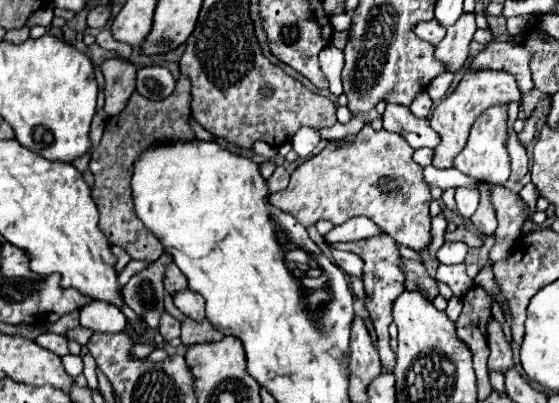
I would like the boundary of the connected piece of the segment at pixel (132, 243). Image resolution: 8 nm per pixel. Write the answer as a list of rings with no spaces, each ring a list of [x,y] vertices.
[[[184,74],[180,76],[176,90],[164,102],[152,102],[134,92],[122,114],[108,120],[104,136],[98,148],[90,156],[90,172],[94,174],[96,180],[92,198],[100,210],[100,230],[106,234],[110,244],[122,246],[136,260],[148,260],[148,262],[158,260],[164,254],[164,246],[152,232],[148,232],[148,228],[144,228],[144,224],[138,220],[134,212],[132,188],[130,188],[132,164],[140,158],[140,152],[144,152],[144,148],[150,148],[152,144],[196,140],[196,134],[190,126],[192,116],[190,102],[192,102],[190,80]]]

